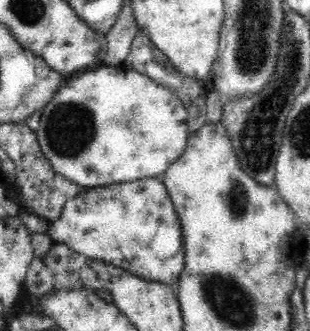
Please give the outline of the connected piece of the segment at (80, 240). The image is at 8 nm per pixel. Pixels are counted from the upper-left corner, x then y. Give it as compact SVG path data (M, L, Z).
M163 175L79 192L65 202L58 220L49 222L47 233L54 243L66 244L78 254L113 264L149 281L175 286L185 265L181 222L163 183Z

